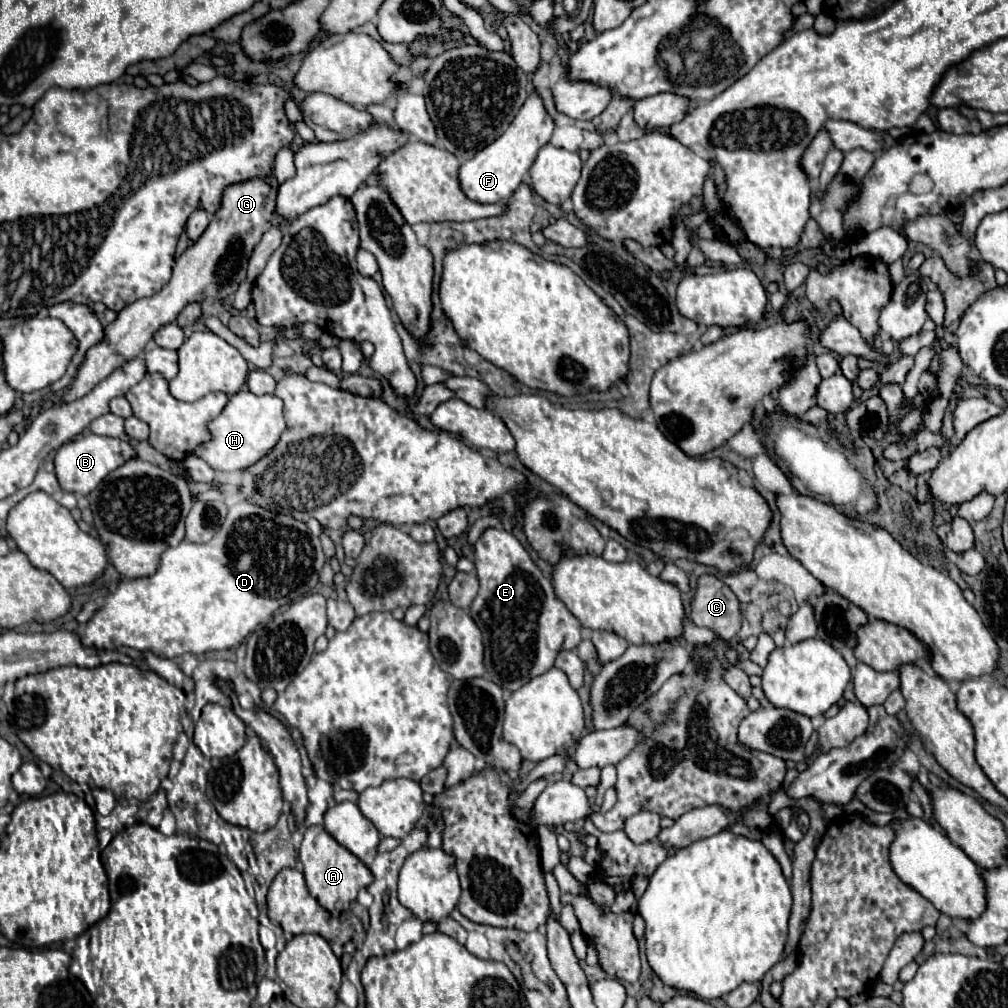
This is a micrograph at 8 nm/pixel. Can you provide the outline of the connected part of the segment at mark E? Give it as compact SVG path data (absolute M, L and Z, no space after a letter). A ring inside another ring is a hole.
M487 528L475 546L475 568L481 586L469 608L471 618L483 632L489 678L501 688L515 692L553 666L567 636L571 636L571 648L577 648L581 642L581 624L557 598L551 580L543 576L513 534Z

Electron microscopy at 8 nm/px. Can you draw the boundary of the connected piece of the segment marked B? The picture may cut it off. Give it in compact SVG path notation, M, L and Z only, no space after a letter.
M93 432L79 436L67 444L63 444L55 454L55 474L65 492L73 494L89 494L97 484L115 468L125 464L127 460L135 458L135 450L129 442L121 438L109 438L109 436L97 436Z

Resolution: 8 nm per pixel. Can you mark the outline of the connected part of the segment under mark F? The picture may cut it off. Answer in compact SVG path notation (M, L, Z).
M531 92L519 114L515 116L515 120L505 130L505 134L499 136L493 144L489 144L489 148L483 148L477 156L467 160L459 168L459 182L463 194L479 204L499 204L507 200L521 184L527 170L531 168L539 148L543 148L549 142L553 128L555 126L547 116L541 98L535 92Z

